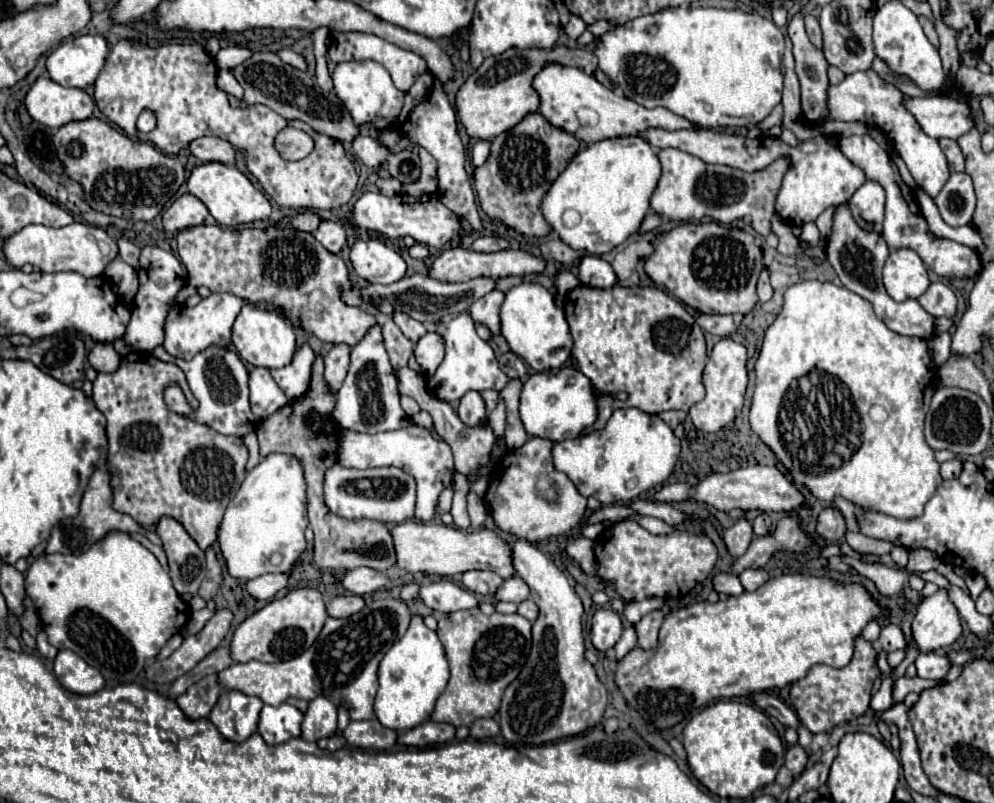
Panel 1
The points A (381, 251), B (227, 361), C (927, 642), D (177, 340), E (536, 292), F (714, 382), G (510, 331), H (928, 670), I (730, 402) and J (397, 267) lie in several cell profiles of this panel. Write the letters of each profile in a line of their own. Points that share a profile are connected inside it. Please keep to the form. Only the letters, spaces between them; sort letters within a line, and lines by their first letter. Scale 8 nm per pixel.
A J
B
C
D
E G
F I
H

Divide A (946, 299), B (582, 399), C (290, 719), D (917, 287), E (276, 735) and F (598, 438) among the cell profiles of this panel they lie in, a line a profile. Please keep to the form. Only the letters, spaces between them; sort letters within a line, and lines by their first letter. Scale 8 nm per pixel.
A
B
C E
D
F

